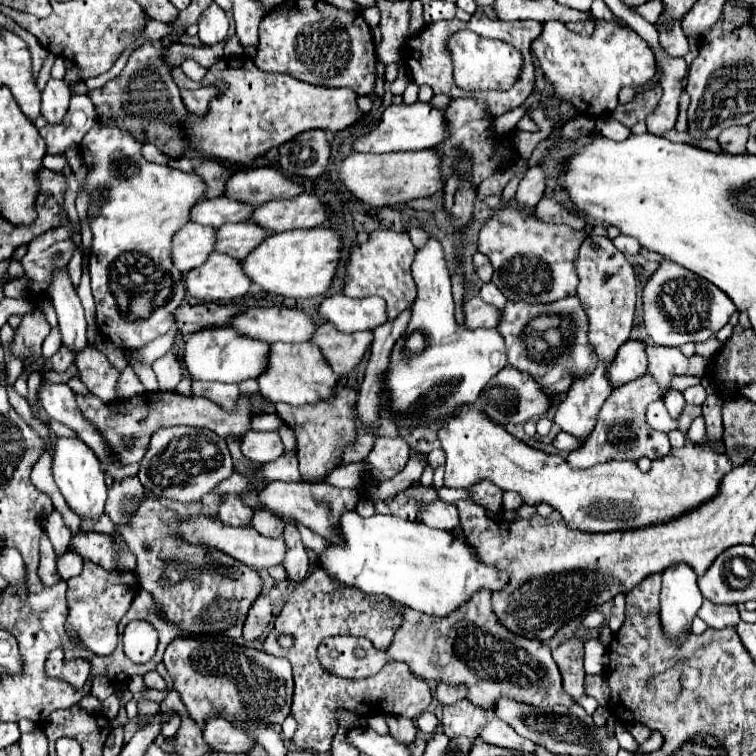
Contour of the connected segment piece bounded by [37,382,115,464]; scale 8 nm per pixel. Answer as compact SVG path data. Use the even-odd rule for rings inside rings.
M39 384L37 388L39 394L39 402L41 406L47 410L47 414L57 420L63 422L65 426L73 428L79 438L97 454L97 458L105 464L115 462L113 454L107 450L107 444L101 440L101 434L81 416L81 412L77 412L75 406L75 392L67 386L67 384Z

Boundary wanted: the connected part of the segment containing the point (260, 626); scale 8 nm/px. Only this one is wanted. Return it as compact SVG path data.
M261 594L247 612L247 620L243 626L243 638L257 640L269 622L271 622L271 600L267 594Z

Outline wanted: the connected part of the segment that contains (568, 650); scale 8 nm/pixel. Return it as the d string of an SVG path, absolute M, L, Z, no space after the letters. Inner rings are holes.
M569 638L553 650L553 658L563 676L563 688L569 696L579 700L585 694L585 670L583 670L583 640Z

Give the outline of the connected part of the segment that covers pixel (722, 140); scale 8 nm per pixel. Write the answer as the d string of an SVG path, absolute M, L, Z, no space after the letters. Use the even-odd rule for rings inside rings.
M733 126L733 128L725 128L725 132L721 132L717 142L729 154L743 154L747 138L749 138L747 126Z

